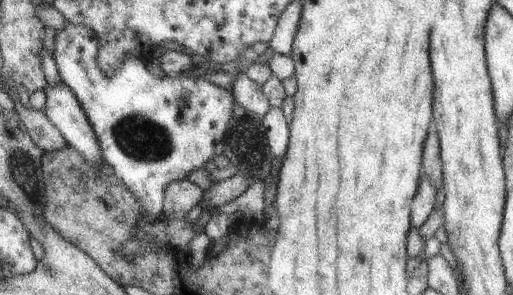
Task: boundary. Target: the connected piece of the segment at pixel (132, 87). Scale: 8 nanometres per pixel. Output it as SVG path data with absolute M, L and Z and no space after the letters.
M71 23L56 34L53 54L64 83L77 94L95 132L99 134L105 158L119 176L119 181L138 201L143 216L147 218L146 222L157 223L163 217L165 186L171 180L185 179L187 172L201 169L211 156L222 154L229 121L234 115L235 98L227 88L219 88L219 84L211 84L211 80L202 77L177 76L171 80L153 78L151 64L144 64L135 56L123 56L119 70L113 76L107 76L97 60L99 48L101 44L95 30Z

